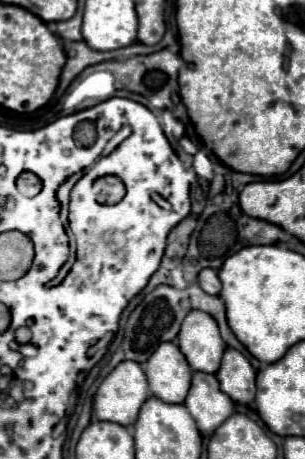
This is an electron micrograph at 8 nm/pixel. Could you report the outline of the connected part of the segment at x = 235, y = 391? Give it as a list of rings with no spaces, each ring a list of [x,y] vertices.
[[[227,348],[217,370],[221,390],[239,404],[249,404],[255,398],[255,370],[249,360],[235,348]]]

